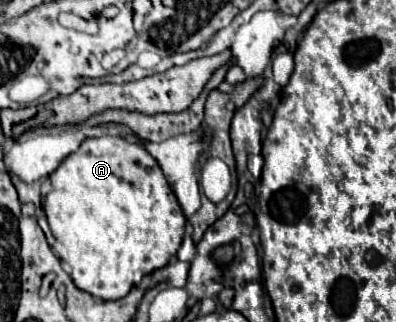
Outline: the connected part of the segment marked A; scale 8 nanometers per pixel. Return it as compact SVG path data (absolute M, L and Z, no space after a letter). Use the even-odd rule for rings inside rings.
M120 135L86 139L80 149L66 157L50 175L50 185L50 193L44 197L44 213L52 235L62 245L58 257L70 265L76 287L98 299L114 301L124 297L146 273L164 267L182 243L186 215L160 165L142 143L130 143Z

